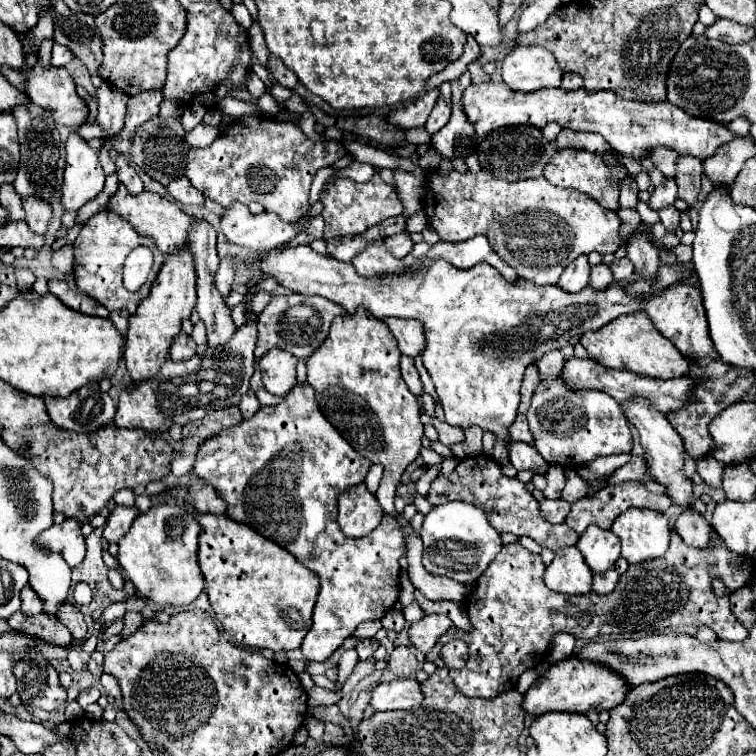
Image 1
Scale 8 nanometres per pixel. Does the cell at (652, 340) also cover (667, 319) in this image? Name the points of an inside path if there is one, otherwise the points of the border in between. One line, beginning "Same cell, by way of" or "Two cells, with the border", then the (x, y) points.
Two cells, with the border (642, 309), (648, 313), (653, 326), (666, 339), (675, 344), (677, 350), (685, 358), (690, 359), (688, 374)

